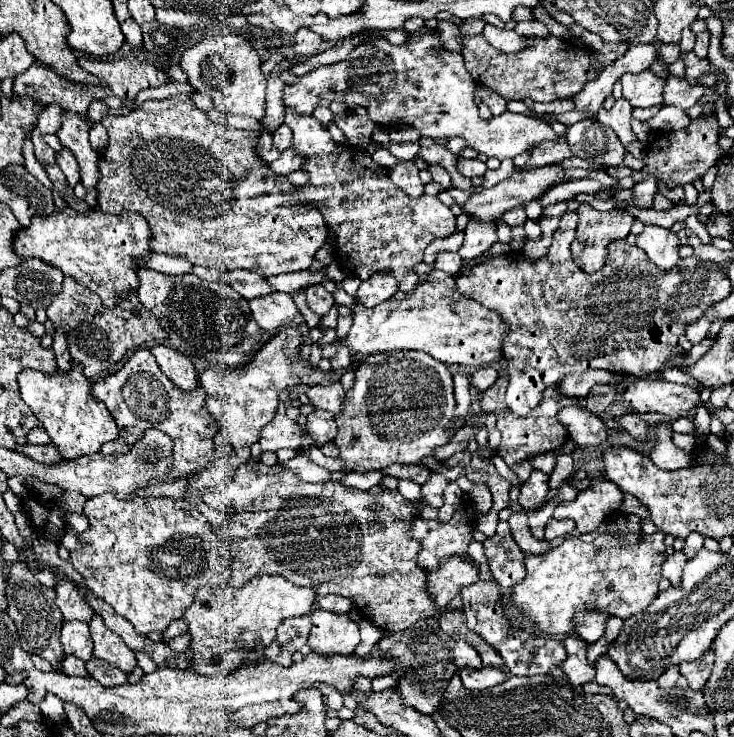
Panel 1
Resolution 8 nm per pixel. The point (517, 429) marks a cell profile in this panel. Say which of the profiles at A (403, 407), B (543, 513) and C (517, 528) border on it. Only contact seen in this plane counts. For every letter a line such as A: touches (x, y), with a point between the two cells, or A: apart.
A: apart
B: apart
C: apart

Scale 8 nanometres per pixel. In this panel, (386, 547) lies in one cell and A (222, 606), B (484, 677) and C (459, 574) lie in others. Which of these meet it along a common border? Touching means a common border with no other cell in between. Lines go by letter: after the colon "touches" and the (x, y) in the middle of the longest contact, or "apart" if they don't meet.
A: touches (270, 575)
B: touches (493, 666)
C: touches (430, 593)

